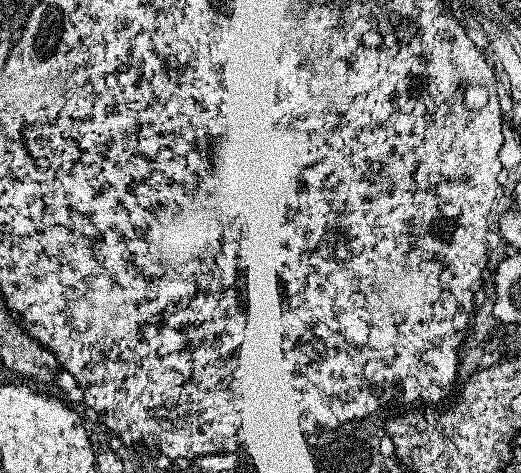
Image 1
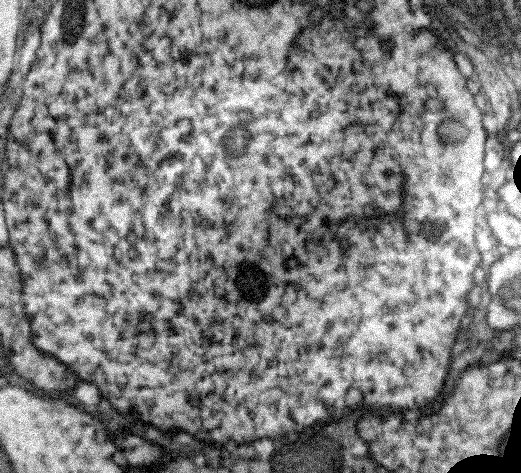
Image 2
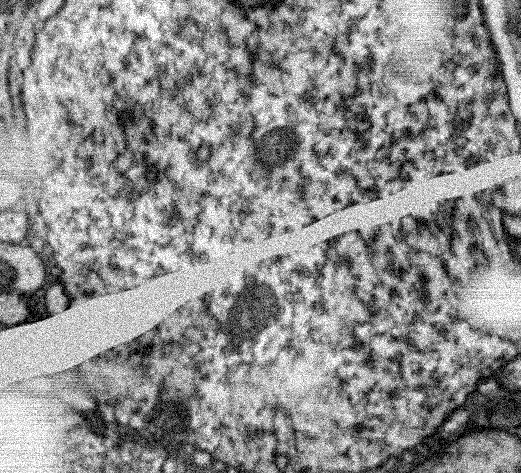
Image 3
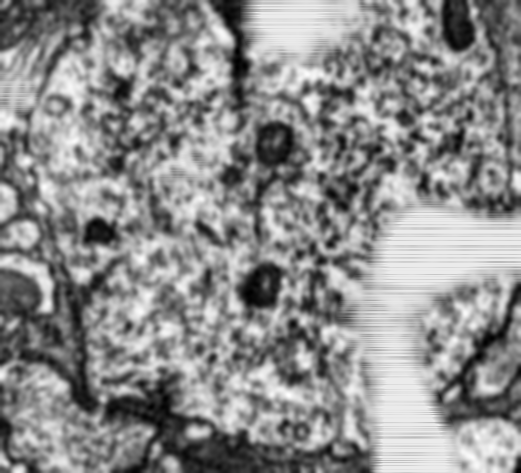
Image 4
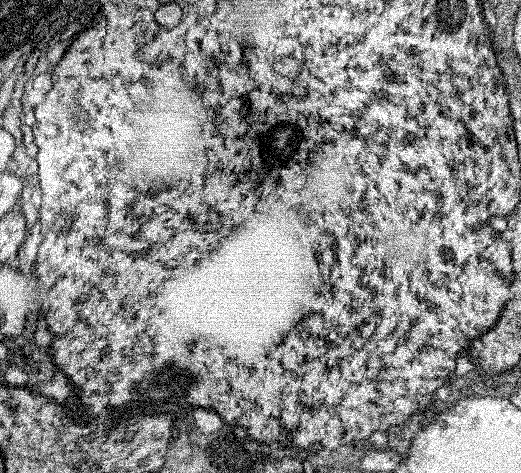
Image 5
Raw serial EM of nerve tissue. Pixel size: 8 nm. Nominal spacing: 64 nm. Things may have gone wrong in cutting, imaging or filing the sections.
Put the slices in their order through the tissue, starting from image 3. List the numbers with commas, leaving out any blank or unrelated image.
3, 5, 4, 1, 2

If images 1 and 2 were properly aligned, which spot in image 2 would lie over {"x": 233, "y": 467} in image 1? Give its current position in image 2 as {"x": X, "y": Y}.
{"x": 270, "y": 452}

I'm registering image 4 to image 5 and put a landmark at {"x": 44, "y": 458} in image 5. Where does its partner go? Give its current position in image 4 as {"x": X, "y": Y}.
{"x": 47, "y": 433}

